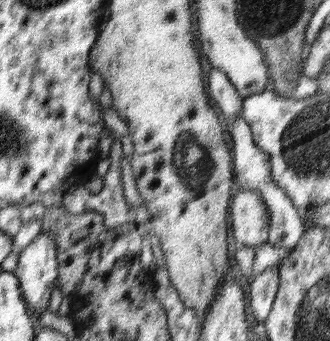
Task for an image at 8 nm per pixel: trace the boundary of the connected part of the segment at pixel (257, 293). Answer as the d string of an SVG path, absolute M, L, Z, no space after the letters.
M277 265L268 267L250 280L249 307L253 309L256 322L264 322L270 314L272 303L278 292L279 272Z

